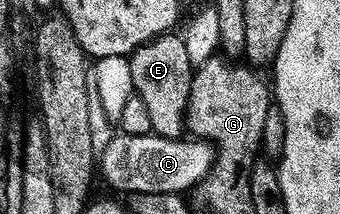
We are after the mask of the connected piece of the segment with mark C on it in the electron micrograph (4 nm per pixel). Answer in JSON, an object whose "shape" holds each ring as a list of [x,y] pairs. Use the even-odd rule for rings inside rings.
{"shape":[[[155,134],[148,136],[116,135],[110,146],[101,154],[105,162],[105,176],[113,188],[128,195],[136,194],[179,194],[196,189],[209,176],[217,160],[217,149],[208,141],[196,138],[171,140]],[[125,162],[125,166],[123,164]],[[125,168],[125,178],[117,178]]]}

